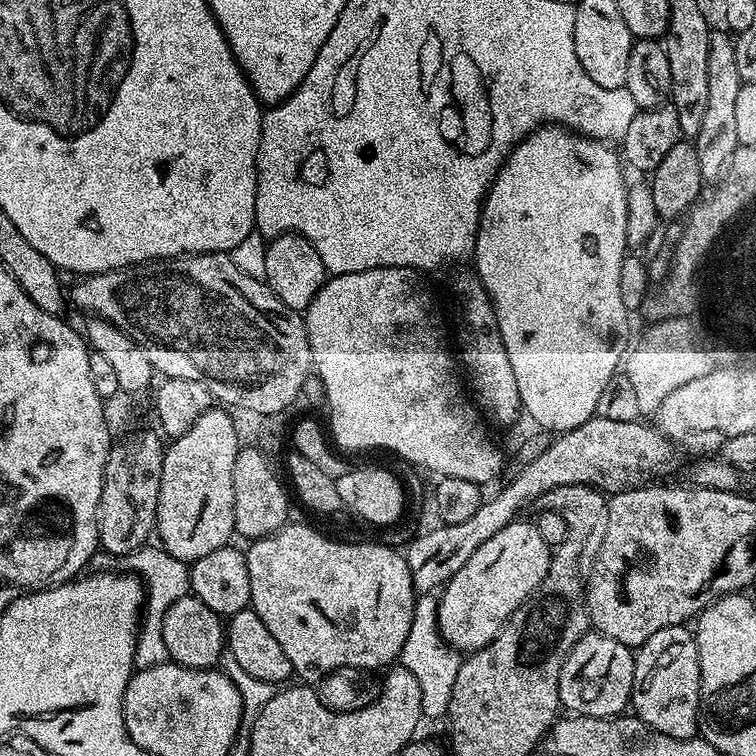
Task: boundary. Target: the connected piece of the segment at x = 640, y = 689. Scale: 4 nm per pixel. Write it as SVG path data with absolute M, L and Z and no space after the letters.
M683 624L666 626L666 630L658 630L658 634L646 638L635 658L631 711L646 726L670 738L693 739L700 715L700 655L693 629Z

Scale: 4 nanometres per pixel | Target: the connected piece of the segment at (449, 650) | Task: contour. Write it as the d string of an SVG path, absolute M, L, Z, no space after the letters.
M420 594L416 597L414 614L410 622L410 634L406 634L406 642L402 646L398 657L399 663L414 679L422 689L422 713L432 720L447 717L450 706L450 694L454 694L454 681L458 678L460 669L461 653L457 652L442 638L438 630L438 606L439 599L432 594Z

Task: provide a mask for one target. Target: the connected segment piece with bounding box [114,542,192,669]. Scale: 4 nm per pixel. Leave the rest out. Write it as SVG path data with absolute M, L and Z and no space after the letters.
M149 542L125 556L115 557L115 567L119 571L135 574L142 578L146 585L146 611L142 623L136 633L136 663L137 669L153 668L156 664L168 660L166 642L162 642L162 626L166 618L166 610L170 610L172 601L189 595L192 590L192 574L187 560L179 560L169 554L165 548Z

